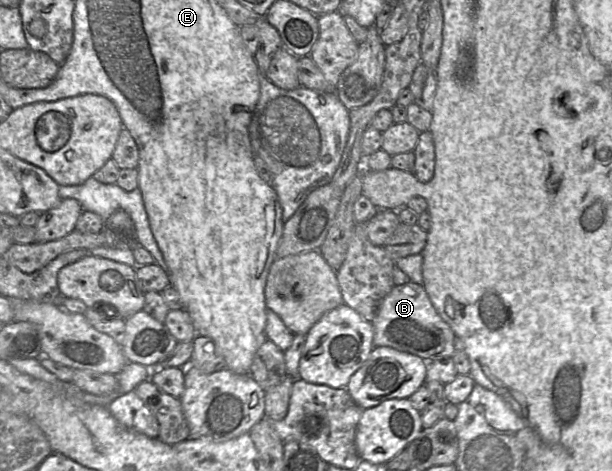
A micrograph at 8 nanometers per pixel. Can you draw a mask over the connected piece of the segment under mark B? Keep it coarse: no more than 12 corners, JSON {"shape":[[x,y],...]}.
{"shape":[[395,285],[371,324],[374,347],[426,362],[452,358],[456,336],[424,287]]}

